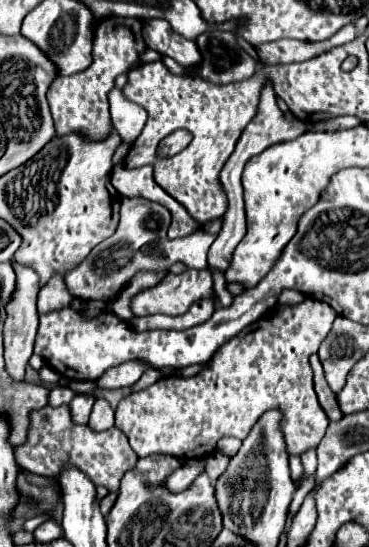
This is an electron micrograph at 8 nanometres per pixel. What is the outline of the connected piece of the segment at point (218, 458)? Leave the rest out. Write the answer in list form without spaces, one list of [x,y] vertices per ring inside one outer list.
[[[213,452],[213,456],[207,458],[207,474],[211,476],[213,482],[227,470],[229,460],[231,460],[231,458],[225,456],[225,454],[221,454],[221,452]]]

